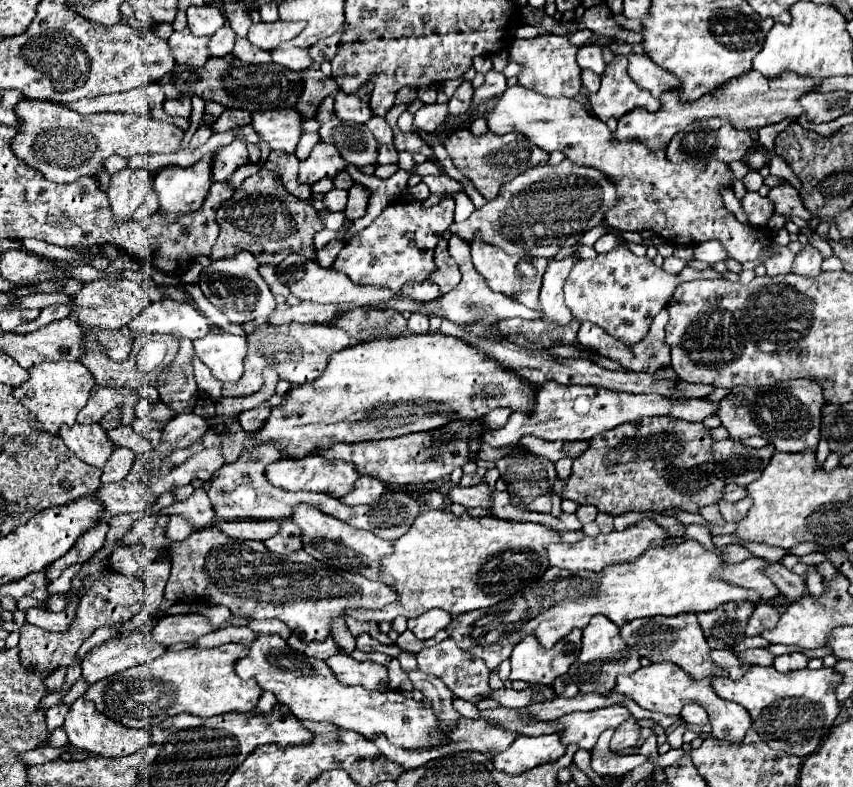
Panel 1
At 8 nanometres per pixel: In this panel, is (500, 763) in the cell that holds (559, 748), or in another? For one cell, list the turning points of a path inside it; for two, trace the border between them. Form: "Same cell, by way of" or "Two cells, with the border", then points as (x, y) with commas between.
Same cell, by way of (500, 759)

